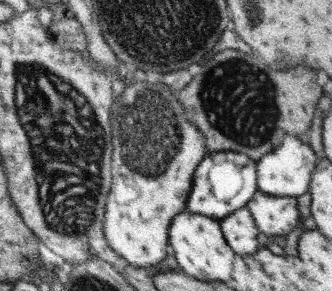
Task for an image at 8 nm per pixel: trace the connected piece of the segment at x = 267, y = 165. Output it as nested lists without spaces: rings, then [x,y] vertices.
[[[294,135],[284,136],[270,153],[255,162],[257,189],[266,195],[270,194],[273,196],[296,197],[306,193],[316,162],[316,155],[305,139],[298,139]]]

